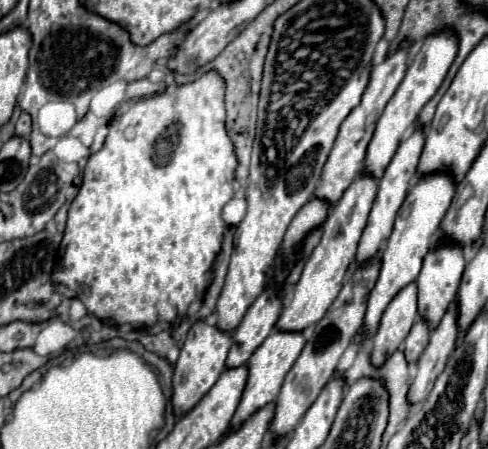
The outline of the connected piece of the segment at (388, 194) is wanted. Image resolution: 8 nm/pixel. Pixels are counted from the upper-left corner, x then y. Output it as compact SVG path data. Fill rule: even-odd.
M416 130L410 138L406 138L398 146L398 152L394 154L394 158L388 164L382 180L378 182L378 194L376 194L374 206L372 206L370 216L368 216L368 224L366 224L364 232L362 232L362 238L360 238L360 244L358 244L358 252L356 252L356 264L358 266L366 264L366 260L370 260L370 256L378 256L382 246L386 244L386 240L388 240L388 236L392 232L392 226L394 226L396 212L400 210L400 206L402 206L402 202L406 198L406 190L410 186L410 180L416 174L416 166L418 166L420 154L422 154L422 146L424 146L424 132Z

